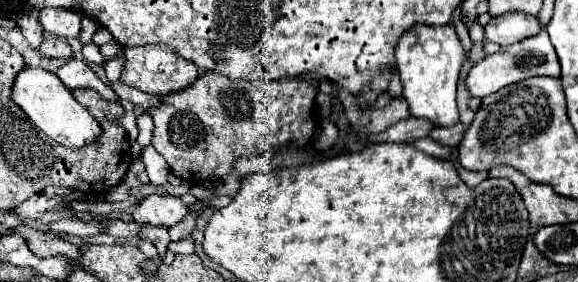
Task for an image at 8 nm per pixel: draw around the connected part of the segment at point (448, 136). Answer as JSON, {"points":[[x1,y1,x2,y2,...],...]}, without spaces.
{"points":[[455,124,453,128,435,128,431,134,429,134,437,144,441,146,457,146,463,138,463,124]]}

